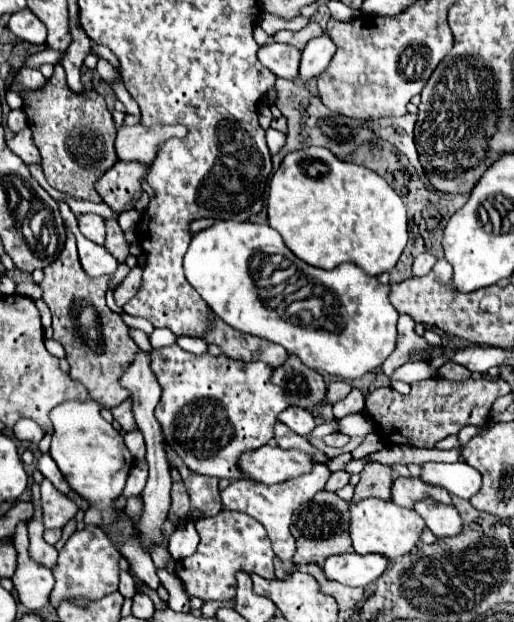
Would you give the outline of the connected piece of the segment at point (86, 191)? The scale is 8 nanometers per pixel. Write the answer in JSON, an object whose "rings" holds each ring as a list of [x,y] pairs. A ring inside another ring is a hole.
{"rings":[[[55,65],[53,75],[45,81],[45,85],[41,89],[23,93],[23,111],[27,115],[29,129],[33,131],[35,145],[41,151],[41,159],[43,159],[41,167],[43,167],[47,183],[53,189],[63,191],[63,193],[67,193],[75,199],[87,199],[87,201],[93,201],[93,203],[101,203],[103,199],[95,191],[95,183],[117,161],[117,153],[115,153],[115,133],[117,133],[117,129],[115,129],[115,123],[113,123],[111,111],[105,105],[105,99],[97,91],[85,91],[83,95],[75,95],[67,87],[63,67]]]}

